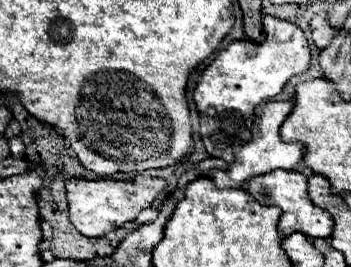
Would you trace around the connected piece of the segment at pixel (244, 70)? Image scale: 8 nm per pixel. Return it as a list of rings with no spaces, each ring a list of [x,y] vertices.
[[[262,16],[266,40],[262,44],[250,40],[236,40],[218,52],[216,58],[204,68],[196,90],[194,102],[200,112],[200,138],[210,156],[222,158],[228,164],[234,160],[232,144],[236,138],[252,138],[256,108],[282,92],[284,84],[294,76],[308,70],[310,46],[304,32],[286,20]]]

